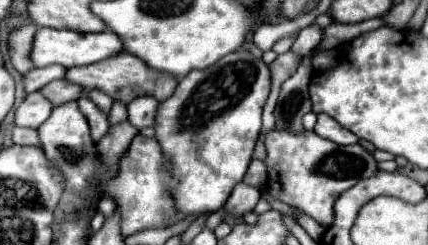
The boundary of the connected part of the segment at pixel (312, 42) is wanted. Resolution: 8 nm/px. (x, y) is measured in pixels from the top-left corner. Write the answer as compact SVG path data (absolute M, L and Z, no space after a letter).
M309 25L299 31L291 51L297 53L299 57L305 57L309 51L313 51L321 43L321 39L323 39L323 29L319 25Z

